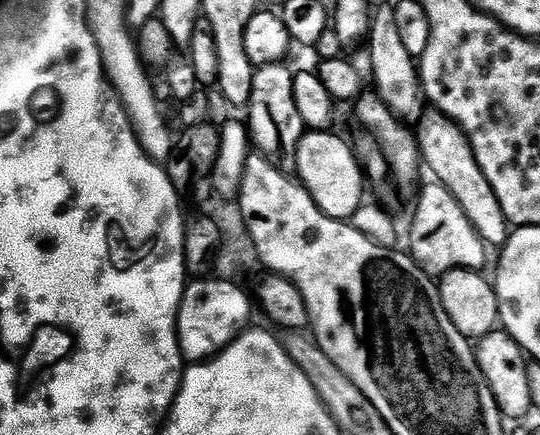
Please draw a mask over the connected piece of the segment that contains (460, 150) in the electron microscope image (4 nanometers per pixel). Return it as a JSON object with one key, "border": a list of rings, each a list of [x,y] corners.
{"border":[[[432,106],[421,111],[414,133],[423,163],[425,165],[428,163],[428,168],[436,175],[433,177],[438,183],[446,190],[450,190],[450,194],[454,194],[458,206],[462,206],[466,218],[475,226],[476,233],[480,235],[485,245],[503,246],[507,244],[510,235],[508,219],[504,216],[502,206],[498,202],[490,182],[486,182],[486,174],[482,174],[472,153],[472,144],[464,132],[445,112],[440,112],[439,109]]]}

